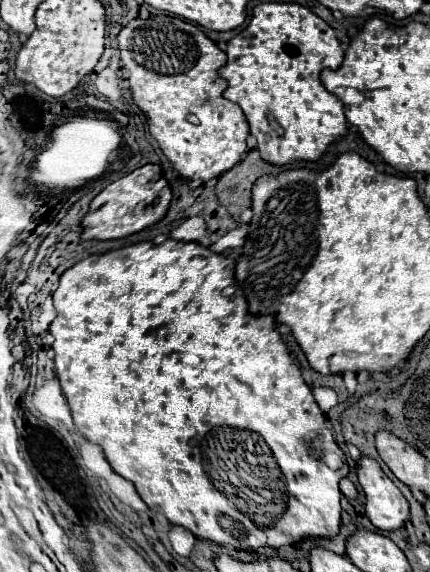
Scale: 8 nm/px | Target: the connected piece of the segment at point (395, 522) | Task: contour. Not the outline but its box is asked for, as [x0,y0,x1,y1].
[357,456,409,532]

